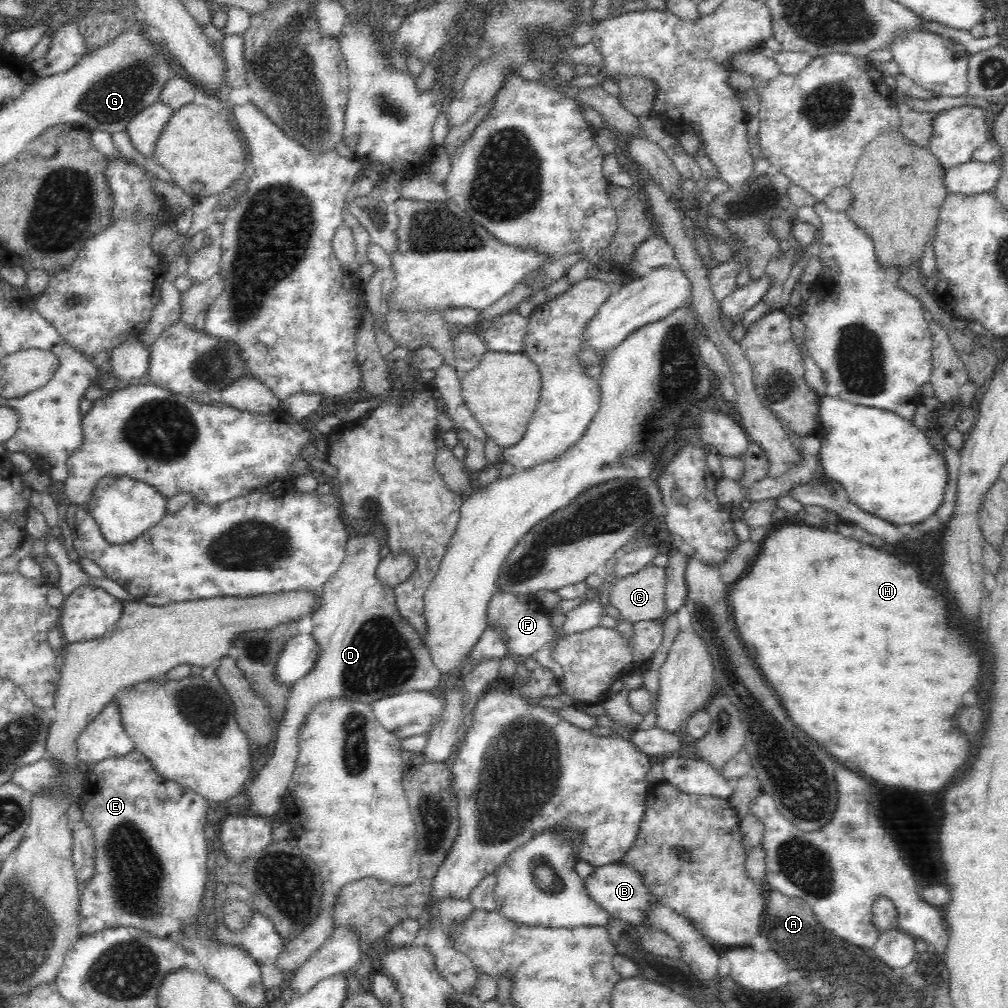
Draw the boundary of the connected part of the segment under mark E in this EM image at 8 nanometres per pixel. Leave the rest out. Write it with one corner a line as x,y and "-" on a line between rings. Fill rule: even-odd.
136,750
121,758
102,760
91,765
85,773
85,784
78,804
83,819
94,828
96,876
80,893
79,931
88,935
105,928
132,925
179,944
182,928
191,923
200,911
208,881
208,844
204,830
212,802
196,789
160,775
151,761

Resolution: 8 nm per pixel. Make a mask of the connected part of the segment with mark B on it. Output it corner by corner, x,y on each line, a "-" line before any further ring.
610,863
594,869
585,879
586,891
606,910
610,918
624,921
626,924
641,929
648,920
650,908
659,904
658,895
650,891
642,871
633,865

